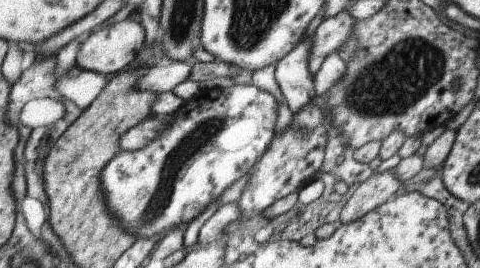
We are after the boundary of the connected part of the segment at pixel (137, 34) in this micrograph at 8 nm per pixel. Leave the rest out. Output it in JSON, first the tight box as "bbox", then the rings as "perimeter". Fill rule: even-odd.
{"bbox":[76,17,144,75],"perimeter":[[[128,17],[123,21],[113,23],[113,25],[93,30],[89,37],[79,46],[76,65],[89,72],[103,73],[103,75],[115,73],[121,71],[121,69],[126,70],[135,61],[144,45],[144,27],[139,22]]]}

